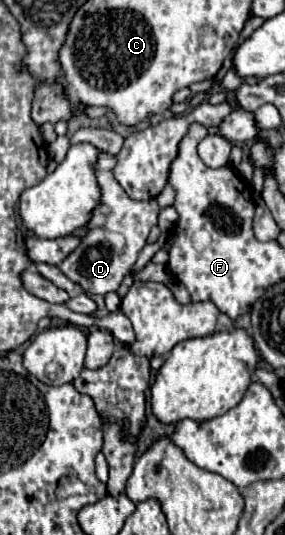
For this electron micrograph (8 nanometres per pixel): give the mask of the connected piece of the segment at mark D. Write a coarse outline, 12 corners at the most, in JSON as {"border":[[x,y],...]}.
{"border":[[101,154],[101,204],[59,264],[87,294],[115,292],[157,224]]}

